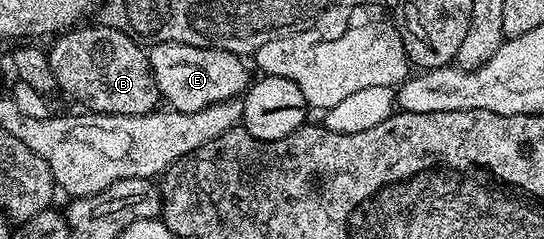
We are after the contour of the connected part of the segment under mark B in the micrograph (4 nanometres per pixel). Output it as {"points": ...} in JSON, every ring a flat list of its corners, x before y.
{"points":[[77,26,63,34,57,35,51,41,52,48,47,49,48,65,54,70,56,84,59,91,81,100,85,109,98,112,106,116,141,116,147,112,157,111,162,97,156,79,152,77,152,67,148,61,147,51,131,36,126,35,117,28,84,28,88,26]]}

